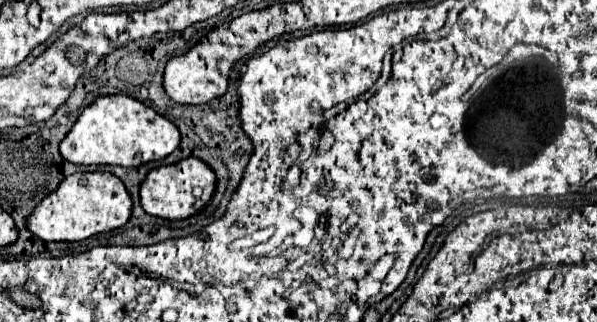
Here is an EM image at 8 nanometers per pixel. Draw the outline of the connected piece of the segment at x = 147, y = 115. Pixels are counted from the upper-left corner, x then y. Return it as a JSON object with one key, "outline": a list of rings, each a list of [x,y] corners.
{"outline":[[[126,95],[98,97],[84,113],[78,117],[72,131],[60,143],[60,153],[66,161],[78,165],[120,165],[120,167],[140,167],[150,161],[160,161],[168,157],[180,145],[178,127],[158,115],[144,103]]]}

